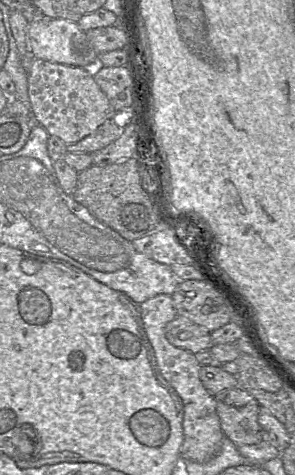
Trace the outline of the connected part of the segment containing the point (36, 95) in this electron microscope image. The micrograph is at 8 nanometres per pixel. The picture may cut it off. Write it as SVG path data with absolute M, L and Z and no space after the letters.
M32 59L28 77L31 115L50 136L57 136L67 145L92 134L115 110L96 83L93 70L78 66Z

